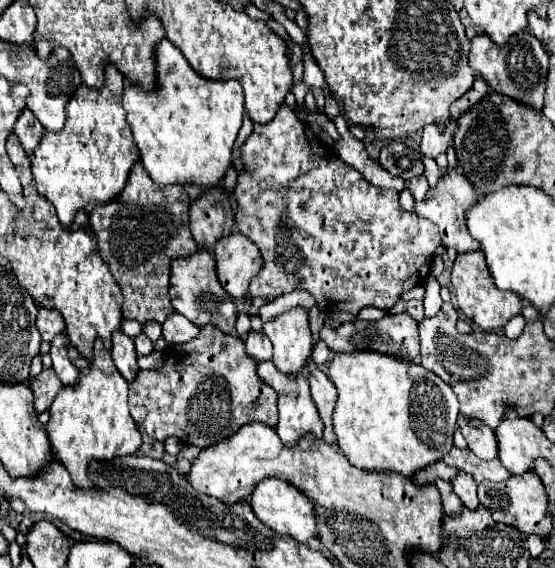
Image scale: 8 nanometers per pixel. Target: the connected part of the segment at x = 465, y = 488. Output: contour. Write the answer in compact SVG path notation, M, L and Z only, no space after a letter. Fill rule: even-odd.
M459 471L459 475L453 481L453 489L455 489L457 497L463 501L465 507L469 507L469 509L477 509L479 507L479 501L477 501L477 483L475 483L475 479L471 475Z

